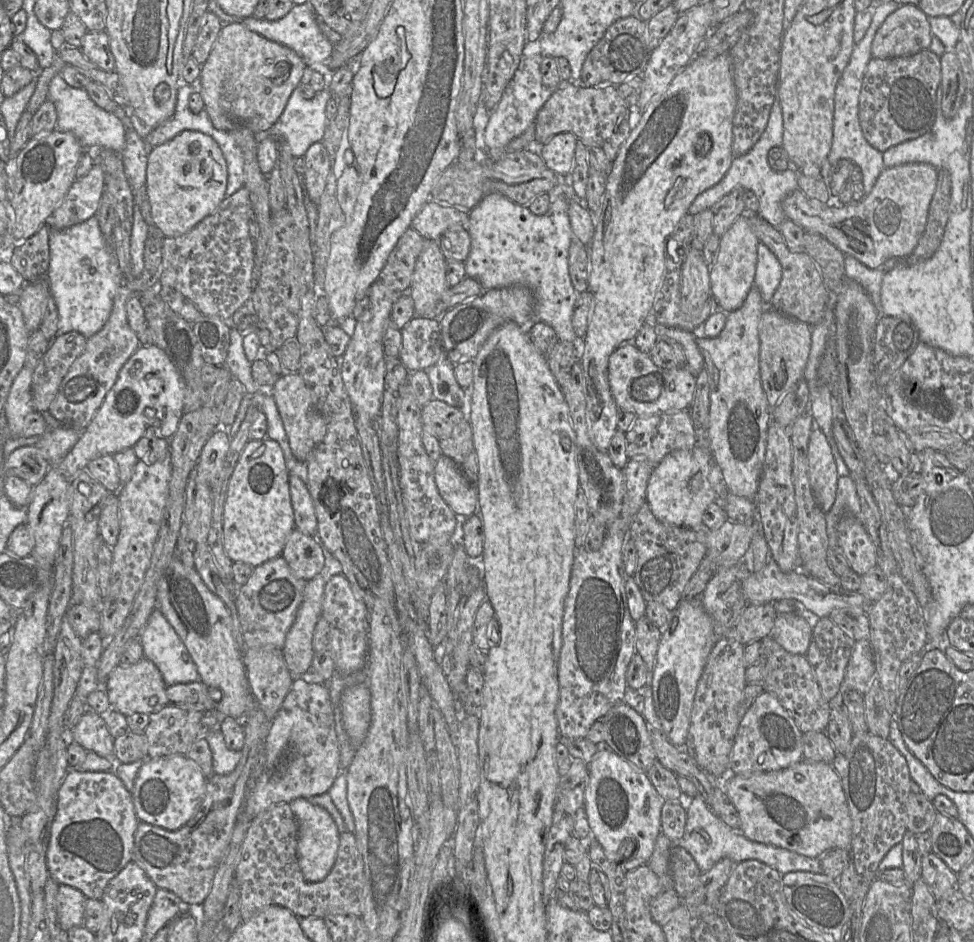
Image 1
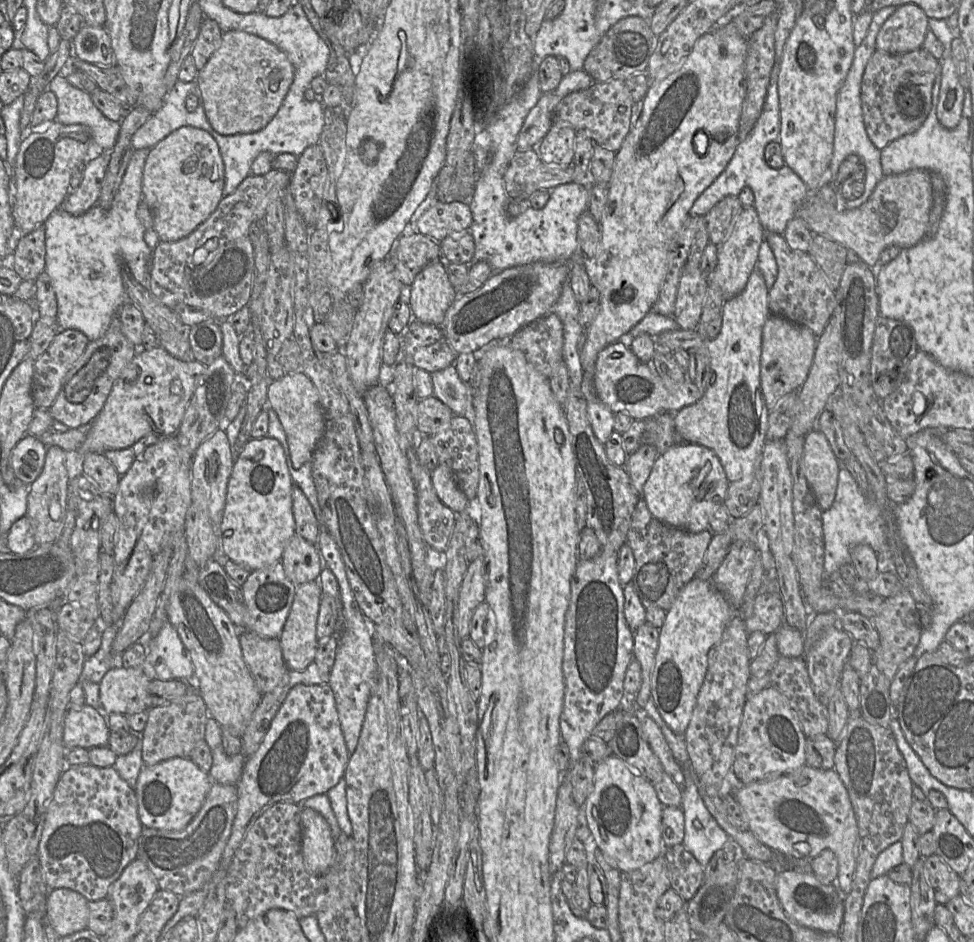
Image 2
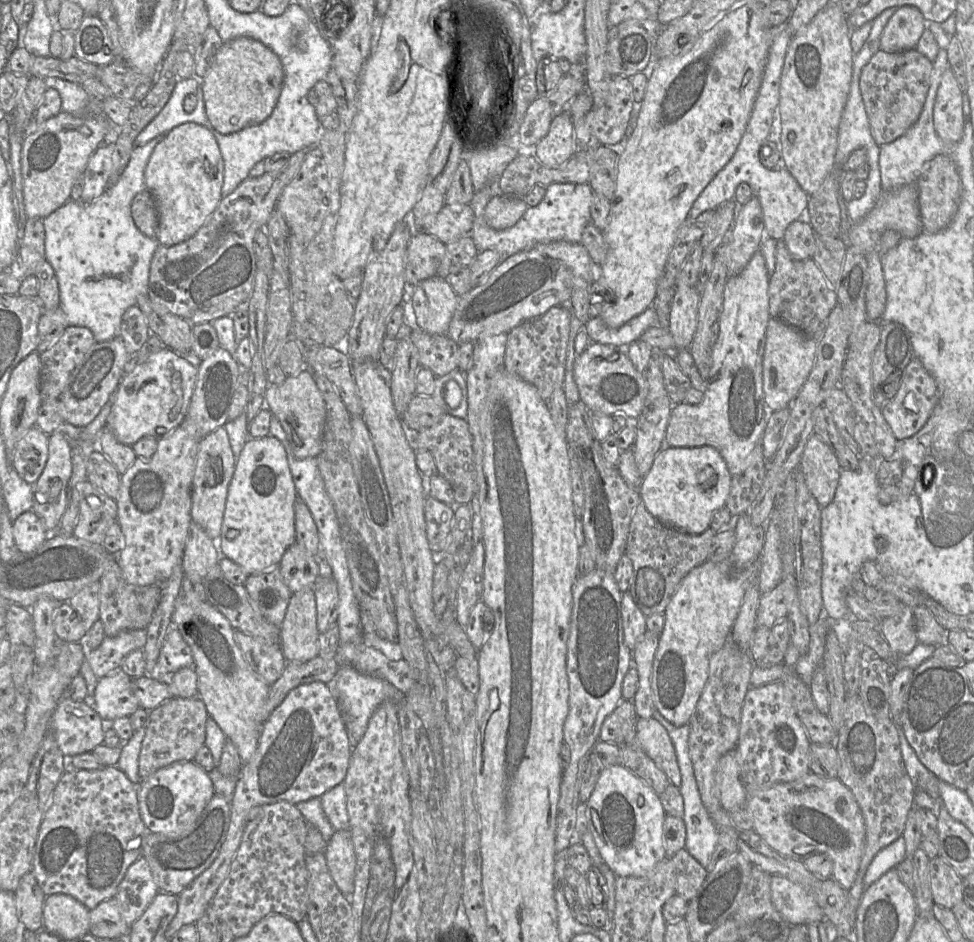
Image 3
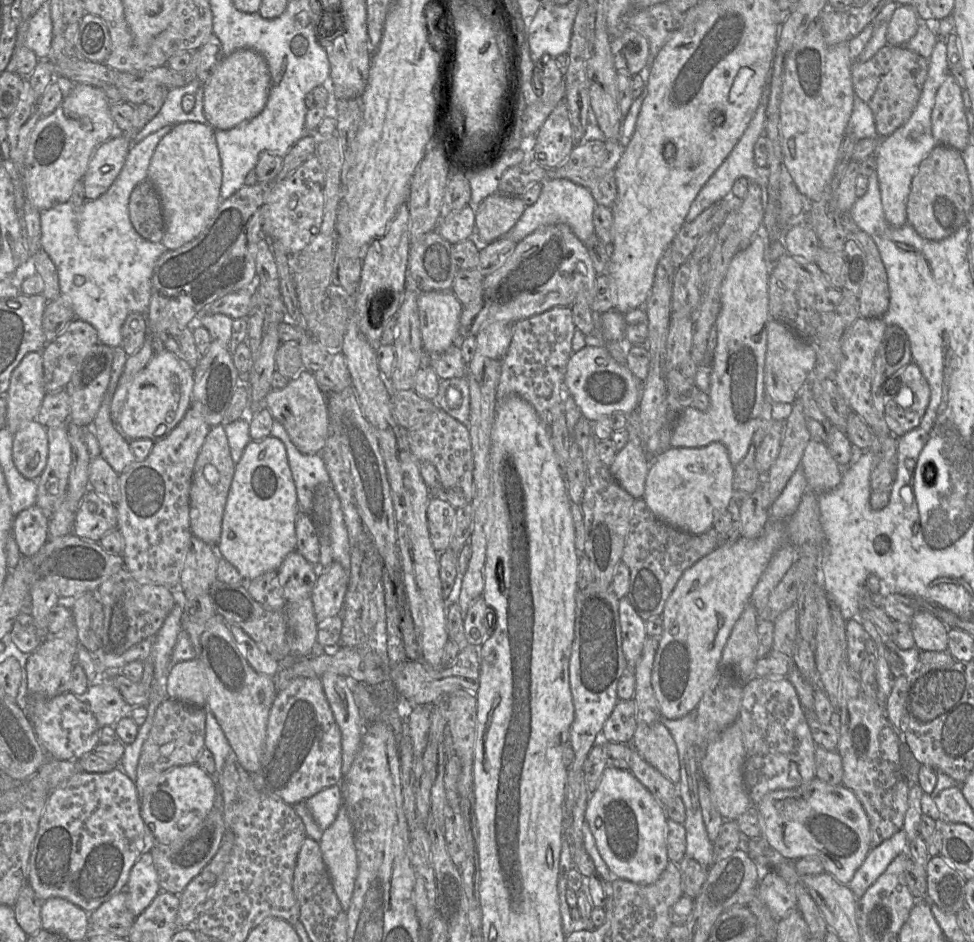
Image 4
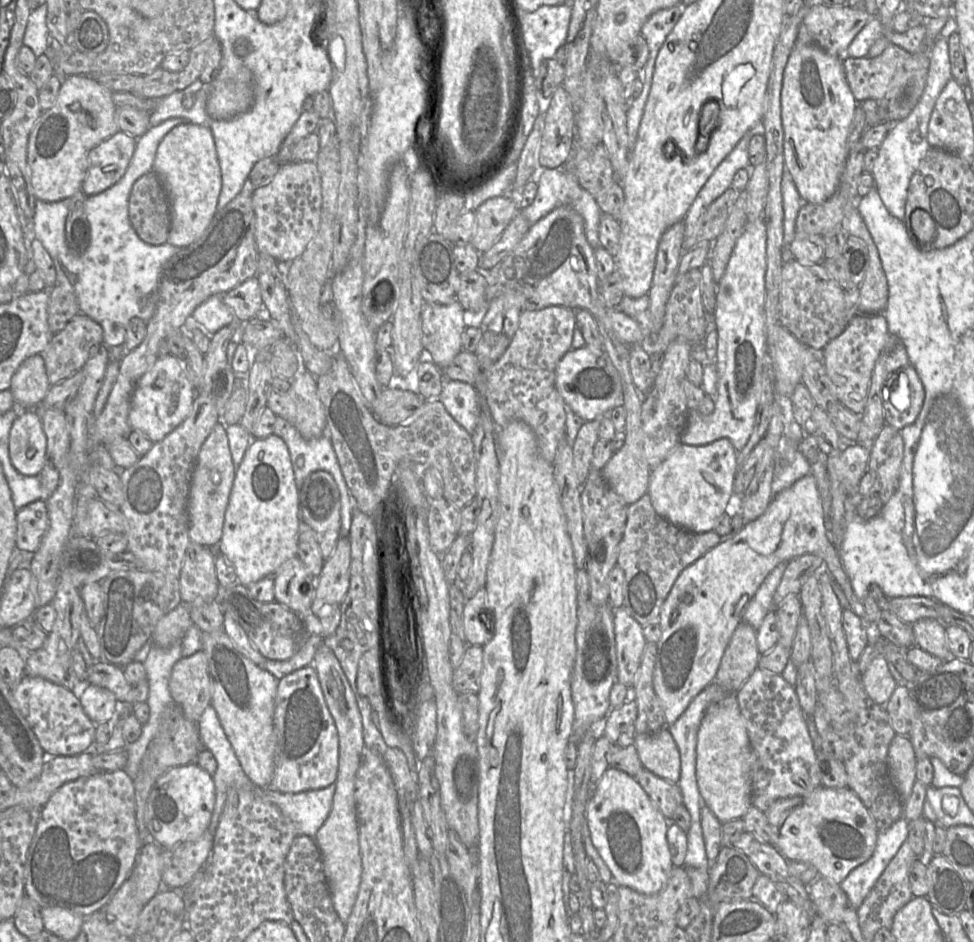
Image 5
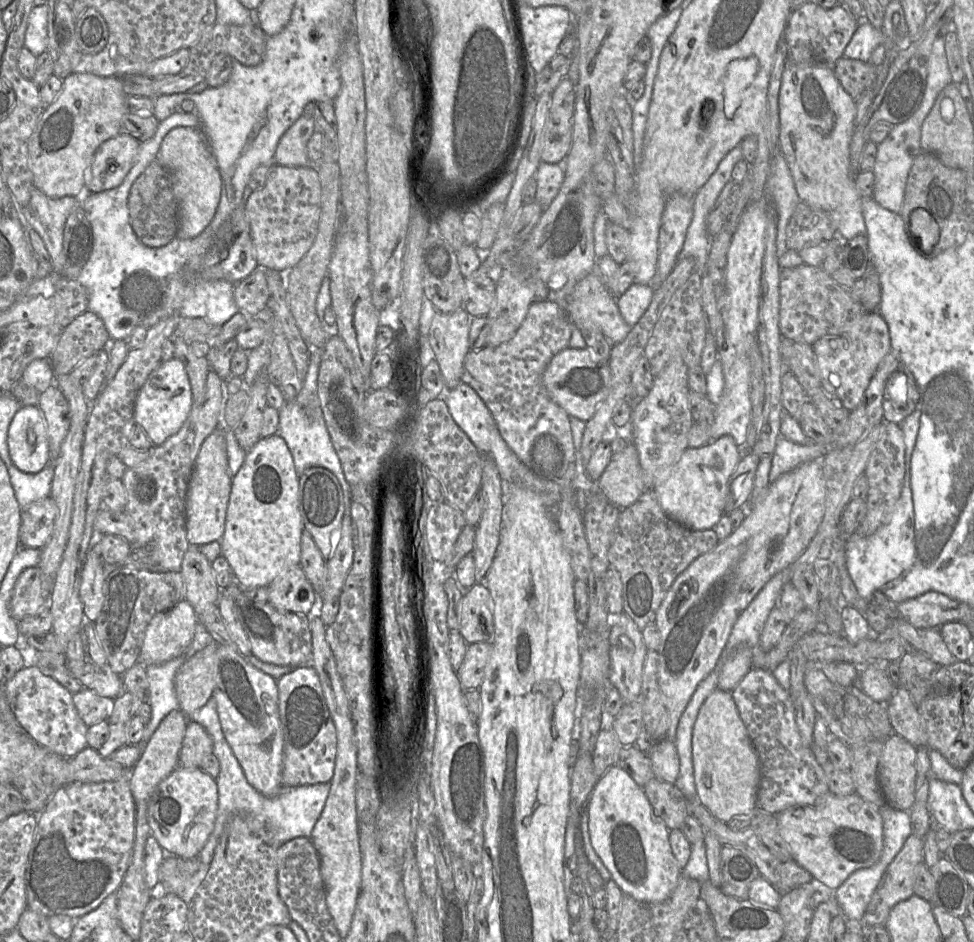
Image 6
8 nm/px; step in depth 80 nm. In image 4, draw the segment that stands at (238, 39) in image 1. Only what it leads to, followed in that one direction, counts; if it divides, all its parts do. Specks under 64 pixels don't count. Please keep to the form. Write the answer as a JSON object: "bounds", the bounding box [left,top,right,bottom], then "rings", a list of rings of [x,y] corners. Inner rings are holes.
{"bounds":[203,49,271,130],"rings":[[[240,49],[224,56],[204,86],[203,111],[215,130],[229,130],[256,117],[269,96],[271,76],[265,58],[257,51]]]}

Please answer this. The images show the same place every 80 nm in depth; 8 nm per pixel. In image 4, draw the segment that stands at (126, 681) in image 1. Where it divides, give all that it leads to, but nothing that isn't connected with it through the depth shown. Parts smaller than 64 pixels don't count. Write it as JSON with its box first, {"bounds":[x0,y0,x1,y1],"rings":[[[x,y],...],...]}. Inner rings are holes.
{"bounds":[83,681,129,727],"rings":[[[111,681],[92,684],[83,698],[101,727],[114,725],[129,708],[120,691]]]}

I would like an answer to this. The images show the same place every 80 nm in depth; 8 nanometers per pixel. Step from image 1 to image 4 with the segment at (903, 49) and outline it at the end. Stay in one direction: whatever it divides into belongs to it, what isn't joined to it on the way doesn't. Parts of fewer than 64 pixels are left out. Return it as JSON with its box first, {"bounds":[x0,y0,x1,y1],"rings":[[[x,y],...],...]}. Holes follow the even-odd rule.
{"bounds":[887,5,920,46],"rings":[[[898,5],[887,28],[888,45],[904,46],[917,33],[920,18],[909,6]]]}

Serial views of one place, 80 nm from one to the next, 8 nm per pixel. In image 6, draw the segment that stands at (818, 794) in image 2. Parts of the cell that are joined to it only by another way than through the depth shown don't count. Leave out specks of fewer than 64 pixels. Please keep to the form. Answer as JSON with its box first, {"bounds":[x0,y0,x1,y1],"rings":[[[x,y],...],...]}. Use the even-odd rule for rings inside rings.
{"bounds":[776,792,883,890],"rings":[[[831,792],[812,805],[783,810],[776,815],[780,834],[789,847],[792,860],[812,877],[836,890],[856,870],[875,865],[883,851],[883,819],[880,807],[857,793],[837,796]]]}

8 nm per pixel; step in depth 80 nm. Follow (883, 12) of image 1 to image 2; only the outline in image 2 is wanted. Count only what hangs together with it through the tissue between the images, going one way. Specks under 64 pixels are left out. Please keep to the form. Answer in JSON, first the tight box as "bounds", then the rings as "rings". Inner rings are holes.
{"bounds":[823,6,897,210],"rings":[[[887,6],[873,13],[872,22],[869,26],[868,32],[861,44],[855,49],[852,65],[837,95],[833,156],[827,177],[823,181],[829,181],[830,184],[834,184],[836,193],[839,195],[839,187],[836,186],[836,178],[839,167],[844,159],[851,154],[855,154],[860,158],[860,163],[863,163],[866,167],[864,192],[858,199],[851,198],[850,200],[844,201],[844,208],[847,210],[858,208],[864,204],[884,176],[880,159],[881,150],[879,150],[869,139],[864,124],[861,103],[861,83],[866,65],[871,56],[877,50],[876,37],[878,32],[888,17],[895,12],[896,8],[897,7],[895,6]]]}

